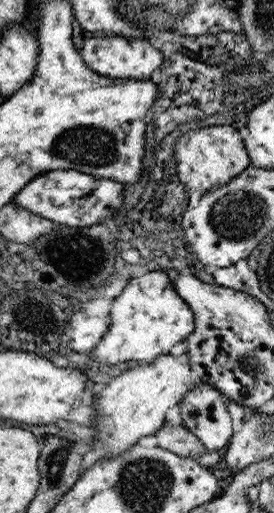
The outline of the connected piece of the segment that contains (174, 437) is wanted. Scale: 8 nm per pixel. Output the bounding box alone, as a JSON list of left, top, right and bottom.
[155,424,207,457]

